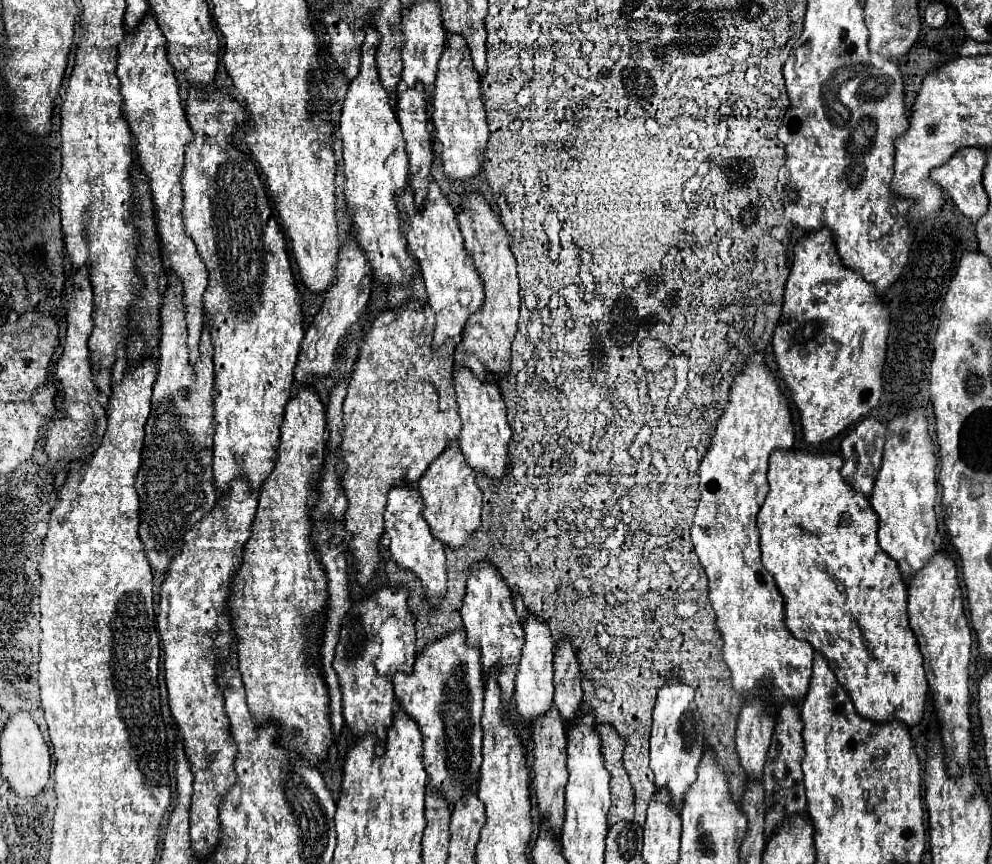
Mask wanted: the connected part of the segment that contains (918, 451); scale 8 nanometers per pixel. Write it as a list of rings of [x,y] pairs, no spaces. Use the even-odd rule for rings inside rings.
[[[908,411],[888,423],[882,467],[870,503],[880,517],[878,543],[898,563],[904,581],[910,581],[936,553],[936,463],[924,411]]]

